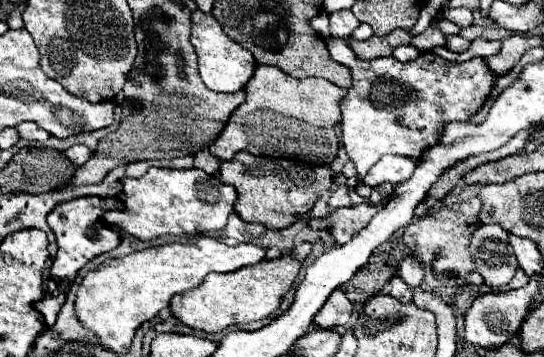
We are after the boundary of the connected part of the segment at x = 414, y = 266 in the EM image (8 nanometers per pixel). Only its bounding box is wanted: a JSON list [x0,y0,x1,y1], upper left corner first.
[397,256,423,288]

